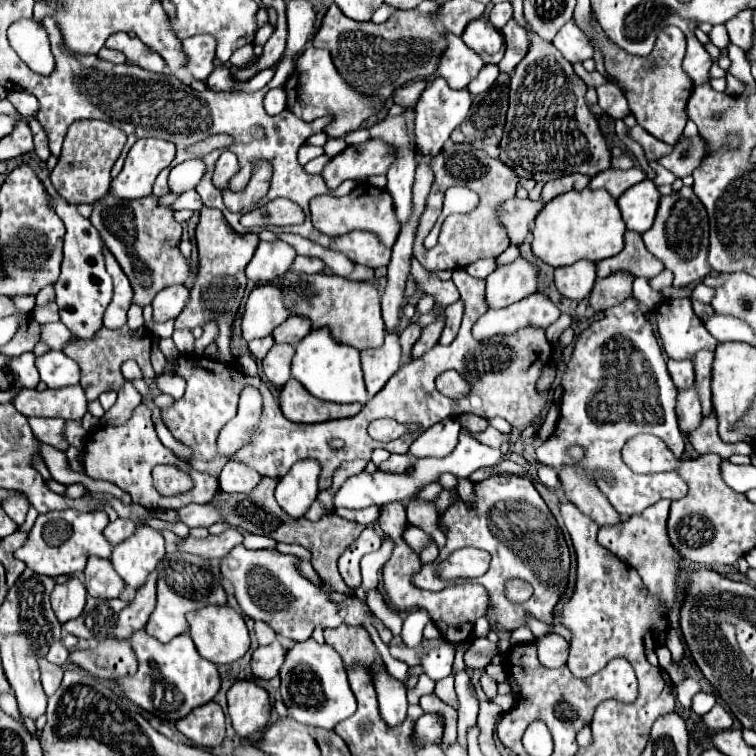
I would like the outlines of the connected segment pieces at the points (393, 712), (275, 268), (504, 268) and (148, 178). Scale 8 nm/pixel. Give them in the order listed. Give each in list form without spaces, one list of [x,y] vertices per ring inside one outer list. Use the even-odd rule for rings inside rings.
[[[386,671],[374,677],[374,687],[378,693],[380,717],[388,727],[398,727],[406,719],[406,689],[402,681],[396,681]]]
[[[260,241],[252,261],[246,267],[246,277],[256,283],[270,283],[280,279],[290,263],[294,261],[296,251],[282,241]]]
[[[518,257],[516,261],[512,261],[508,265],[498,265],[496,271],[486,277],[486,301],[492,309],[508,307],[536,291],[538,291],[538,267],[530,261],[526,261],[524,257]]]
[[[138,139],[128,151],[120,175],[112,181],[110,193],[118,199],[140,199],[152,195],[152,185],[162,169],[176,155],[176,145],[164,139]]]

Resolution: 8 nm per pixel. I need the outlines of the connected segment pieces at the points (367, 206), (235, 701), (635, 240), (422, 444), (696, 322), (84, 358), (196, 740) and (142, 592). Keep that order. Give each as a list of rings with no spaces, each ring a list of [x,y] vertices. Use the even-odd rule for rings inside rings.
[[[370,183],[356,185],[356,189],[344,197],[334,197],[334,195],[314,197],[310,201],[310,213],[312,213],[314,227],[330,237],[338,237],[338,235],[346,235],[354,229],[362,229],[362,231],[376,233],[386,247],[392,247],[400,233],[400,225],[394,217],[394,205],[392,205],[390,193],[386,189],[372,187]]]
[[[250,679],[236,681],[228,691],[228,713],[234,731],[240,737],[250,737],[254,731],[266,727],[270,719],[268,691]]]
[[[628,231],[624,235],[624,239],[626,239],[626,245],[618,255],[608,257],[604,261],[598,261],[598,265],[596,265],[598,267],[598,277],[608,277],[616,269],[626,269],[634,277],[652,279],[664,269],[662,261],[658,261],[654,255],[650,255],[648,249],[644,247],[644,241],[642,241],[640,233]]]
[[[446,419],[430,429],[426,429],[412,445],[410,453],[416,459],[426,459],[426,457],[448,457],[456,443],[458,443],[458,433],[460,433],[460,423],[458,419]]]
[[[670,299],[670,301],[664,301],[656,309],[656,321],[658,321],[658,333],[662,337],[664,351],[668,353],[670,359],[692,359],[694,353],[698,353],[702,349],[714,351],[716,345],[718,345],[718,341],[702,325],[700,317],[694,315],[692,303],[688,299]]]
[[[102,327],[100,333],[96,333],[90,341],[70,339],[70,343],[62,351],[78,363],[78,367],[80,367],[80,385],[86,391],[88,401],[94,401],[94,399],[98,399],[98,395],[102,391],[118,391],[122,387],[124,379],[120,375],[120,365],[128,359],[134,359],[140,365],[146,381],[154,379],[156,373],[150,365],[150,347],[152,347],[152,333],[144,327],[140,327],[136,331],[132,331],[130,327],[122,327],[122,329],[116,329],[116,331],[110,331],[110,329]]]
[[[210,701],[176,721],[176,729],[198,747],[218,747],[224,741],[224,719],[222,707]]]
[[[156,571],[150,573],[150,577],[146,579],[146,585],[142,585],[142,589],[136,591],[136,597],[126,605],[126,609],[122,609],[114,631],[116,637],[130,639],[132,633],[136,633],[138,629],[144,629],[156,605],[156,579],[158,579],[158,573]]]

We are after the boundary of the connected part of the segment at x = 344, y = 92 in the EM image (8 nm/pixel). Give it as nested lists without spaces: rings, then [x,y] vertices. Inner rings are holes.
[[[308,47],[304,53],[296,59],[296,71],[294,71],[286,83],[288,93],[288,109],[296,113],[304,121],[314,121],[324,115],[334,115],[334,121],[326,127],[326,135],[332,139],[344,137],[348,131],[358,129],[368,117],[378,113],[386,101],[378,97],[366,97],[362,93],[352,91],[342,77],[338,77],[338,71],[332,63],[332,57],[326,49]]]

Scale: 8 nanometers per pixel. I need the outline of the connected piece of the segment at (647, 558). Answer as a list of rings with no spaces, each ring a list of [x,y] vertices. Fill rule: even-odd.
[[[662,499],[646,508],[641,514],[631,516],[627,521],[614,526],[606,525],[598,531],[598,543],[638,571],[650,593],[660,597],[664,611],[668,611],[670,605],[676,601],[676,577],[680,575],[678,573],[680,555],[674,551],[666,535],[668,509],[670,509],[670,501]]]

